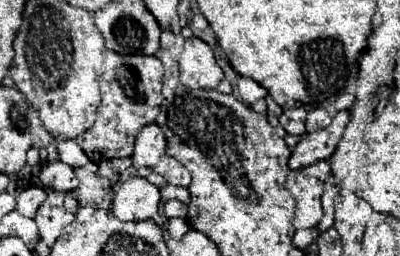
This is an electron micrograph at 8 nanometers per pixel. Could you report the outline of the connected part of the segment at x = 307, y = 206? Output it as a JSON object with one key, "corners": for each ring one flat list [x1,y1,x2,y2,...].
{"corners":[[318,160,306,168,294,170,288,176,288,190,296,198,296,228,312,228,322,218,320,196,324,190,326,180,330,178,330,164,328,160]]}

